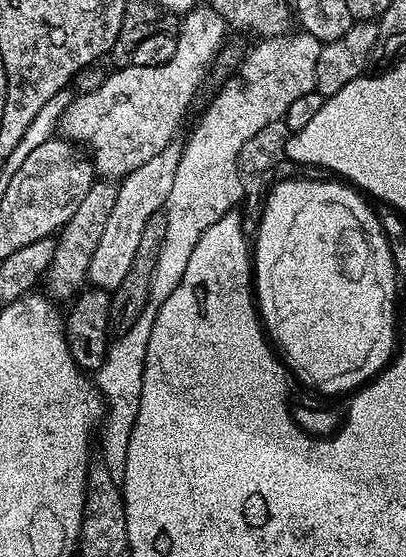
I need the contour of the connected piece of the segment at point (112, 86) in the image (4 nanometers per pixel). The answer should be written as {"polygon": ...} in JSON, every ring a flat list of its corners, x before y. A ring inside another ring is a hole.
{"polygon":[[125,65,119,71,114,71,95,91,90,91,87,95,78,95,62,111,62,131,69,142,81,145,88,150,89,158,92,160,95,172,102,177,124,177,130,171,140,169,144,161,152,161,160,149,167,147,169,143,175,142,180,129,170,129,170,115,166,115,166,87,170,87,170,93,174,99,186,97,186,85,184,71,178,69,178,65,156,65,155,67,136,67]]}

